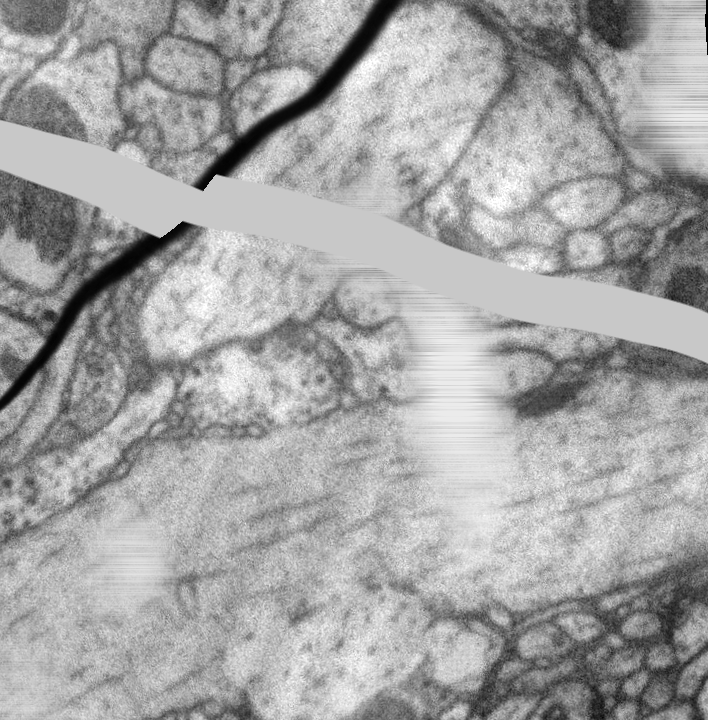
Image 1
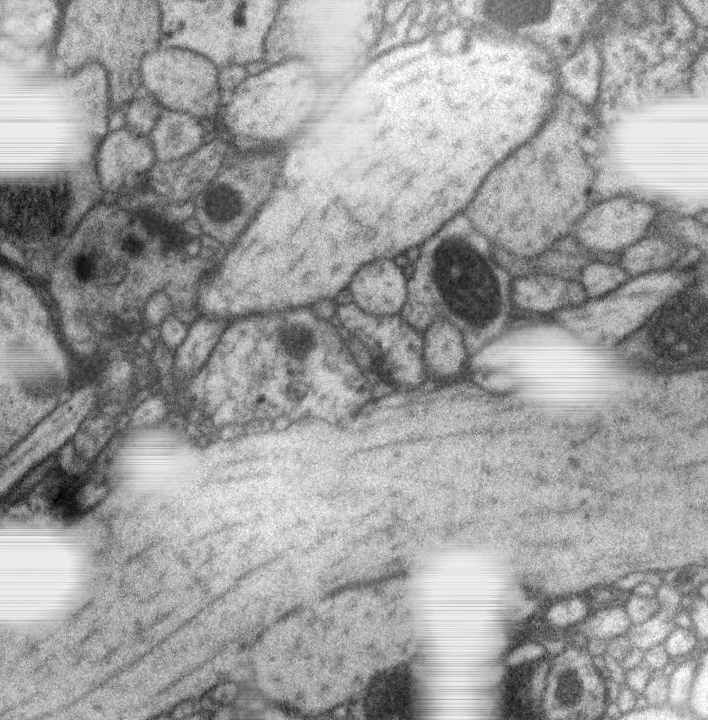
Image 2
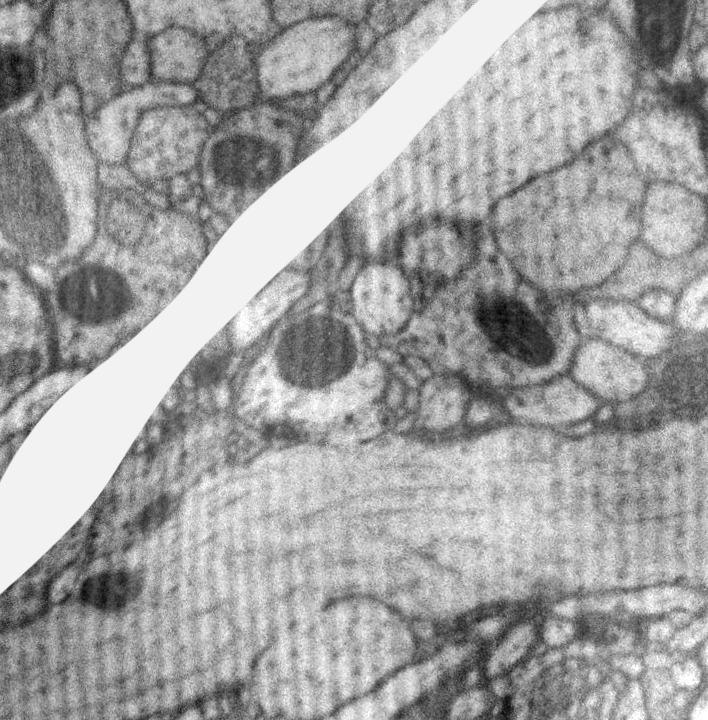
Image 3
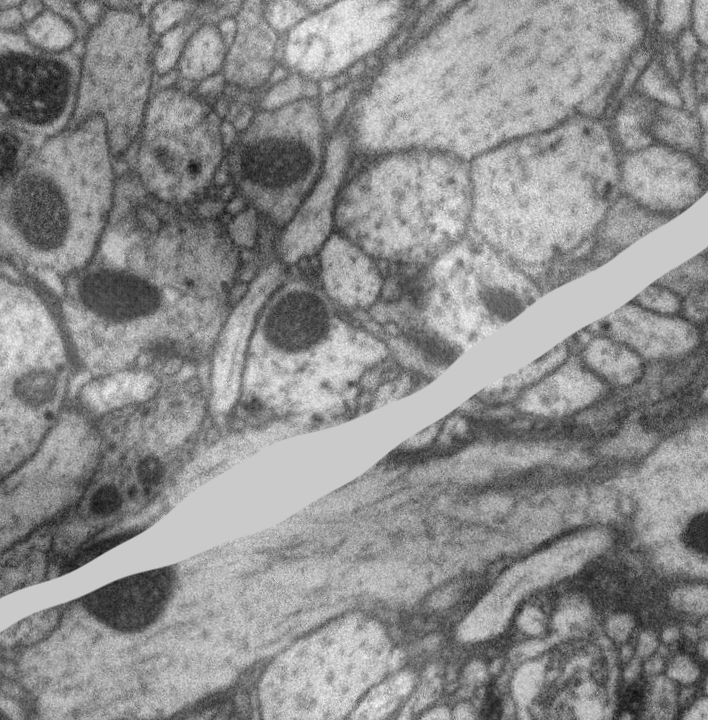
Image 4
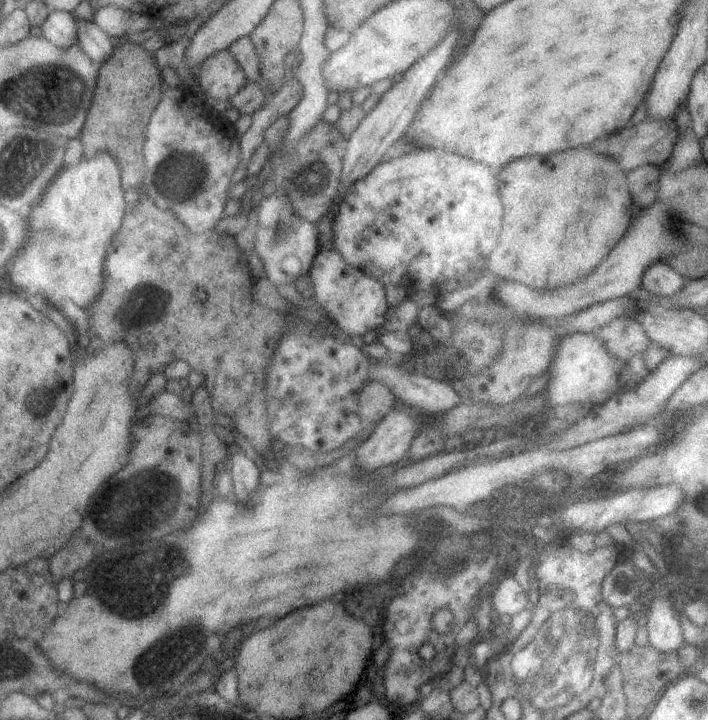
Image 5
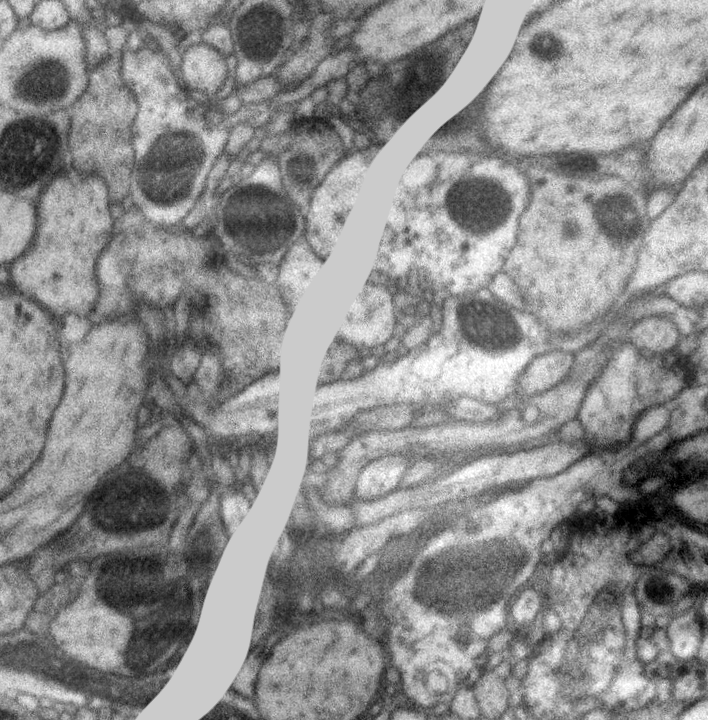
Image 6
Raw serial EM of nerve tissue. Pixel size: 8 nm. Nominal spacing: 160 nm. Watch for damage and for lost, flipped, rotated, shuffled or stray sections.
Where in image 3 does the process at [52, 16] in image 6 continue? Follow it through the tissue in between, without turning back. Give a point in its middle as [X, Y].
[14, 25]

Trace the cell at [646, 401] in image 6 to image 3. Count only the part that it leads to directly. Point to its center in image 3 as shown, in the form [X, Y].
[562, 402]

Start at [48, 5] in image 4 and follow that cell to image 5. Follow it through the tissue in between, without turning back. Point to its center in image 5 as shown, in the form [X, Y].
[93, 43]

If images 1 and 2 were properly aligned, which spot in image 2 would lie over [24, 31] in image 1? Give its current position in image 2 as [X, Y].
[12, 37]

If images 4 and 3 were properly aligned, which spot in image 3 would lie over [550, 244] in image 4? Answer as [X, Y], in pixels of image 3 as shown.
[585, 285]

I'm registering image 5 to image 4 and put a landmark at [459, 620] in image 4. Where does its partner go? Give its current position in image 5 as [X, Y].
[454, 611]

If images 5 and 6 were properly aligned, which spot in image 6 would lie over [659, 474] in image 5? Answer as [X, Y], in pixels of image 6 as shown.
[676, 482]

